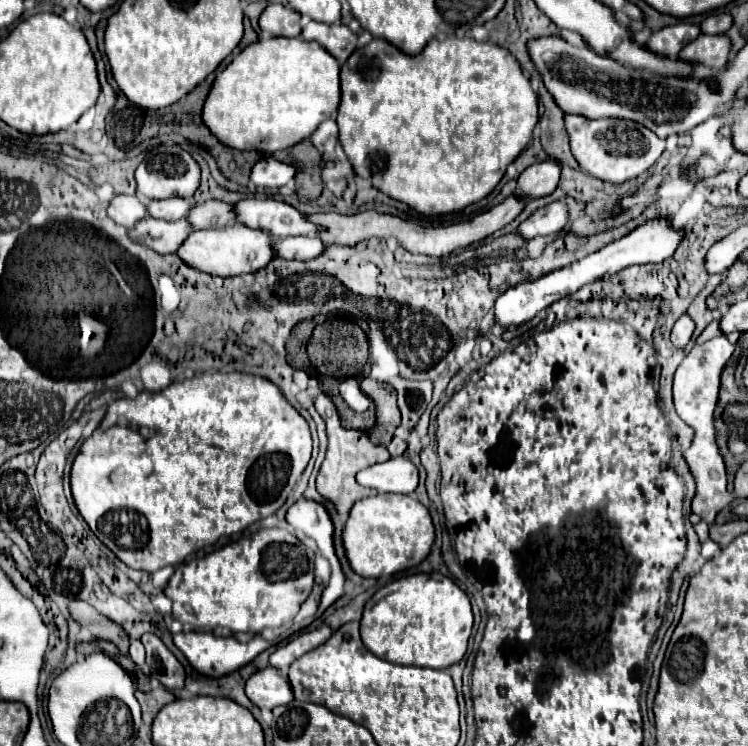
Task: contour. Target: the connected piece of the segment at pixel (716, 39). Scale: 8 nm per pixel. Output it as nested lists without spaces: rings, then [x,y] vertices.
[[[700,35],[694,39],[678,57],[686,57],[686,61],[702,61],[702,65],[718,71],[726,67],[728,55],[732,49],[732,41],[728,35]]]

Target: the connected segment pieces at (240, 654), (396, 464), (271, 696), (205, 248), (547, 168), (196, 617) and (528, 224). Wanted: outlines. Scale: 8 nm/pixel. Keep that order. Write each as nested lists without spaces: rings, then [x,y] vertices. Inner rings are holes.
[[[180,631],[174,635],[174,645],[186,655],[188,663],[204,673],[204,675],[210,675],[210,677],[222,677],[222,675],[228,675],[240,667],[244,667],[246,663],[250,663],[256,655],[260,655],[264,649],[268,649],[272,643],[268,643],[264,637],[256,635],[252,637],[250,641],[246,643],[240,643],[236,641],[234,637],[228,637],[228,639],[222,639],[222,637],[214,637],[212,633],[196,633],[196,631]]]
[[[392,457],[358,471],[356,481],[362,487],[374,487],[382,493],[410,495],[418,487],[418,467],[404,457]]]
[[[266,667],[250,675],[246,681],[246,697],[260,709],[274,709],[294,699],[288,679],[274,667]]]
[[[226,225],[220,229],[202,229],[202,231],[192,231],[176,255],[190,267],[218,275],[218,277],[232,277],[232,275],[242,275],[242,273],[256,273],[262,269],[274,255],[270,253],[270,239],[262,231],[254,231],[246,225]]]
[[[542,161],[528,167],[518,177],[518,197],[524,201],[550,195],[560,179],[560,165],[556,161]]]
[[[260,523],[246,527],[240,533],[222,537],[222,547],[204,555],[202,559],[192,559],[176,567],[164,595],[172,601],[172,615],[182,625],[192,625],[194,629],[202,627],[228,627],[236,631],[260,633],[262,629],[280,627],[290,623],[300,605],[312,591],[314,585],[314,557],[308,553],[306,573],[286,581],[272,583],[262,573],[262,551],[266,545],[276,541],[290,541],[292,535],[280,529],[262,529]]]
[[[554,201],[542,209],[538,209],[536,213],[532,213],[528,217],[528,221],[524,221],[516,233],[520,233],[526,239],[532,239],[536,235],[554,235],[564,231],[568,223],[568,209],[564,203]]]

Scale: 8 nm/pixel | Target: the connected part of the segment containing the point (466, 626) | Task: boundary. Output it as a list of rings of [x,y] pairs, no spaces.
[[[414,573],[388,583],[368,599],[368,603],[364,605],[364,615],[360,619],[360,633],[364,645],[384,661],[396,665],[448,669],[464,657],[472,633],[472,623],[474,615],[470,599],[450,577],[442,573]]]

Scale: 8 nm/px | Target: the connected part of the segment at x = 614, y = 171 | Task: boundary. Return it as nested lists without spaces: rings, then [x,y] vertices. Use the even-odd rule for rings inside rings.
[[[564,115],[564,125],[570,139],[570,151],[580,163],[580,169],[608,183],[624,183],[642,175],[656,163],[656,159],[666,149],[666,141],[656,137],[644,125],[628,119],[606,117],[590,121],[580,115]]]

